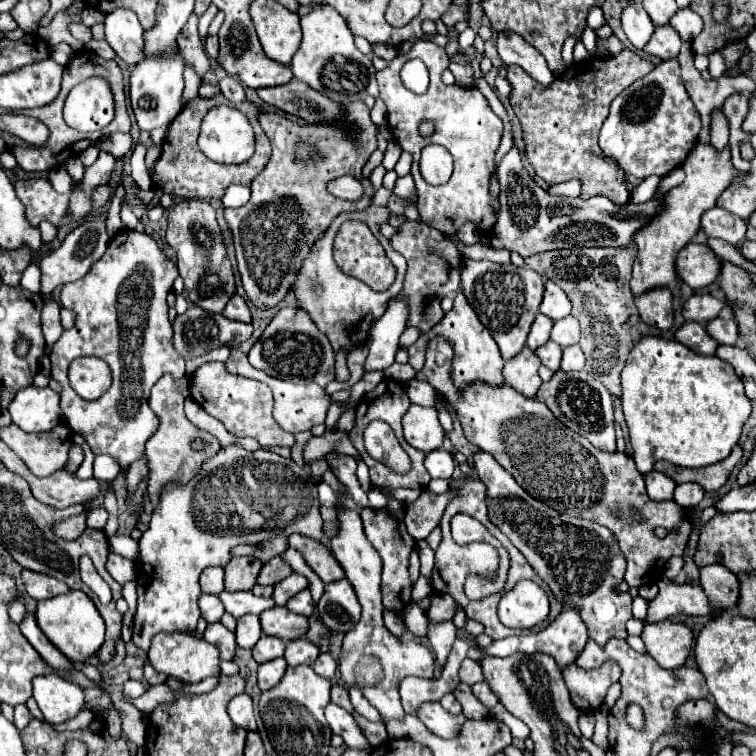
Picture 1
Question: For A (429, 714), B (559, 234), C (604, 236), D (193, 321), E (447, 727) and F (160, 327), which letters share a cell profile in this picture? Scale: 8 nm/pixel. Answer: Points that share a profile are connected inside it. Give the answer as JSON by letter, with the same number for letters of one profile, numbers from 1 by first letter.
{"A":1,"B":2,"C":2,"D":3,"E":1,"F":4}

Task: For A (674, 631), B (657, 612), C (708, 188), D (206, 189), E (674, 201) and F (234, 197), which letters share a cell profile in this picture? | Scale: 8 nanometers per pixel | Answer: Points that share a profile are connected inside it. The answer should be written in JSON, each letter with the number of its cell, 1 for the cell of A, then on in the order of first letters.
{"A":1,"B":2,"C":3,"D":4,"E":3,"F":5}

